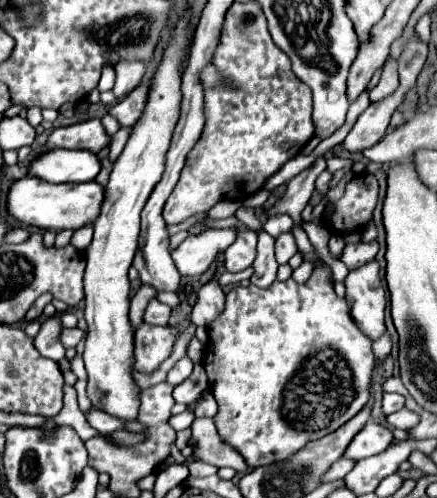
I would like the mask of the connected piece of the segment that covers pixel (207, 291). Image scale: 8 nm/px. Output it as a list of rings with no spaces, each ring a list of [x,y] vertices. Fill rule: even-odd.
[[[223,254],[217,256],[217,272],[215,276],[197,290],[197,300],[191,310],[191,324],[207,326],[211,320],[219,316],[225,304],[225,294],[219,286],[219,276],[223,272]]]

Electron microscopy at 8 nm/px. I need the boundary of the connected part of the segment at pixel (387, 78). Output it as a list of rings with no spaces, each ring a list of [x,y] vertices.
[[[387,58],[383,68],[381,68],[381,80],[377,84],[377,88],[369,94],[371,102],[377,102],[389,94],[395,92],[395,88],[399,86],[399,78],[397,78],[397,60]]]

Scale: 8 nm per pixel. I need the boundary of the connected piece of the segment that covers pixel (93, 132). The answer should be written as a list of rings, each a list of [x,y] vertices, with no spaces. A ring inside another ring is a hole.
[[[93,118],[81,124],[67,128],[55,128],[47,140],[47,148],[71,148],[71,150],[89,150],[99,154],[103,148],[111,146],[111,136],[105,132],[101,120]]]

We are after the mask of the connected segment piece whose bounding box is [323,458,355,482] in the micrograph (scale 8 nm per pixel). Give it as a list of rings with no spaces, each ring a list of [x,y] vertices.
[[[341,458],[337,460],[329,470],[327,474],[323,476],[323,482],[329,482],[329,480],[337,480],[337,478],[345,478],[347,472],[355,466],[355,460],[347,460],[347,458]]]

